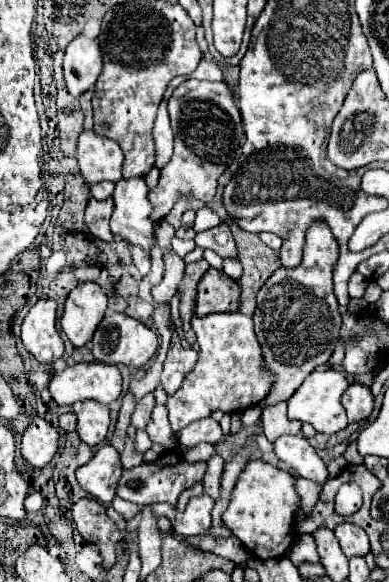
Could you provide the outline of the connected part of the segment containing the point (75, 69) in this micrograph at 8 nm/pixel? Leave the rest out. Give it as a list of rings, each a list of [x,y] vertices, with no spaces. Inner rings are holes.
[[[80,33],[78,37],[74,37],[68,43],[68,47],[64,51],[64,81],[66,81],[66,87],[68,87],[70,95],[80,97],[88,89],[92,89],[100,71],[102,71],[102,51],[100,51],[98,41]]]

